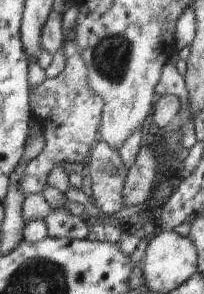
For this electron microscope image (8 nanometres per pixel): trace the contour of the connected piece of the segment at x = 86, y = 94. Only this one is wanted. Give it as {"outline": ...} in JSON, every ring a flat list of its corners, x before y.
{"outline":[[74,28,66,35,64,56,66,61,62,73,54,78,46,79,29,94,33,117,41,126,46,147,24,169,24,176,20,181,20,191,22,191,24,199,26,199,26,195,41,194,54,163,70,160,76,164,87,164,92,148,99,141,103,101,88,85,88,79,86,79,88,69,86,69,80,53,74,47]]}

